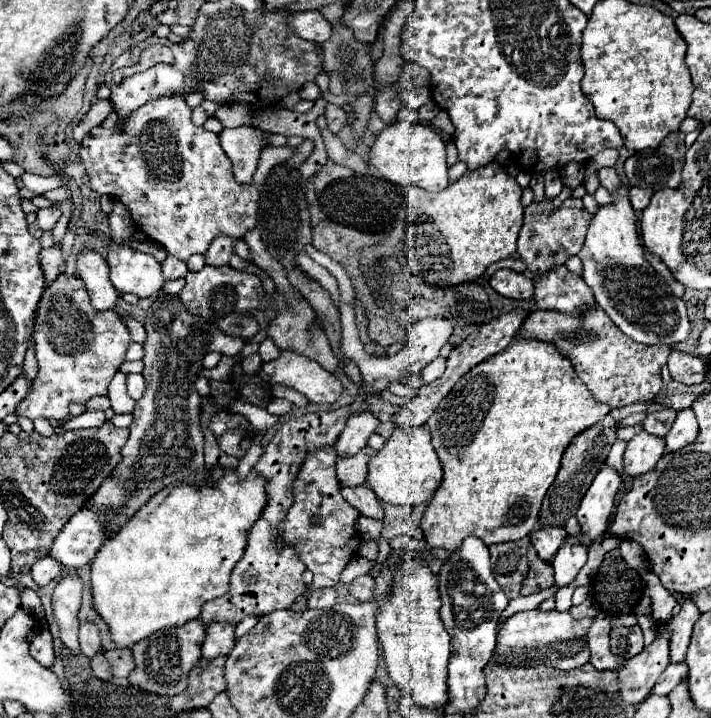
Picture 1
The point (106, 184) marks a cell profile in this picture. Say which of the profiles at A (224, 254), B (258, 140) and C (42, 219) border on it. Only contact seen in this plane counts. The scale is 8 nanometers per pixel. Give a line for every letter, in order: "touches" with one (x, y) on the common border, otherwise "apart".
A: touches (218, 236)
B: touches (231, 162)
C: apart

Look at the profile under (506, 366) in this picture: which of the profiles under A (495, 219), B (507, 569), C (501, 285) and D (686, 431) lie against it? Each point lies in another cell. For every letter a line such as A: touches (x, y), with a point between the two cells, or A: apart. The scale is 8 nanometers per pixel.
A: apart
B: touches (508, 541)
C: apart
D: apart

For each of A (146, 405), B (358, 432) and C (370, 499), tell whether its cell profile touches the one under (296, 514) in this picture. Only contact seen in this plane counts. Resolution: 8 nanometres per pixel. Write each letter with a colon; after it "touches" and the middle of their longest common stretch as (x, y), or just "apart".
A: apart
B: touches (335, 450)
C: touches (348, 502)

